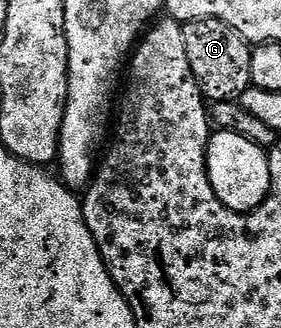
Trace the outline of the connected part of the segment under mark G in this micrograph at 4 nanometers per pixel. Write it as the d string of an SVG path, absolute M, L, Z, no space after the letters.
M187 20L182 24L184 30L184 46L188 49L188 66L192 66L192 74L200 86L203 97L207 101L220 100L237 101L251 87L250 83L250 53L251 45L232 26L219 20Z

